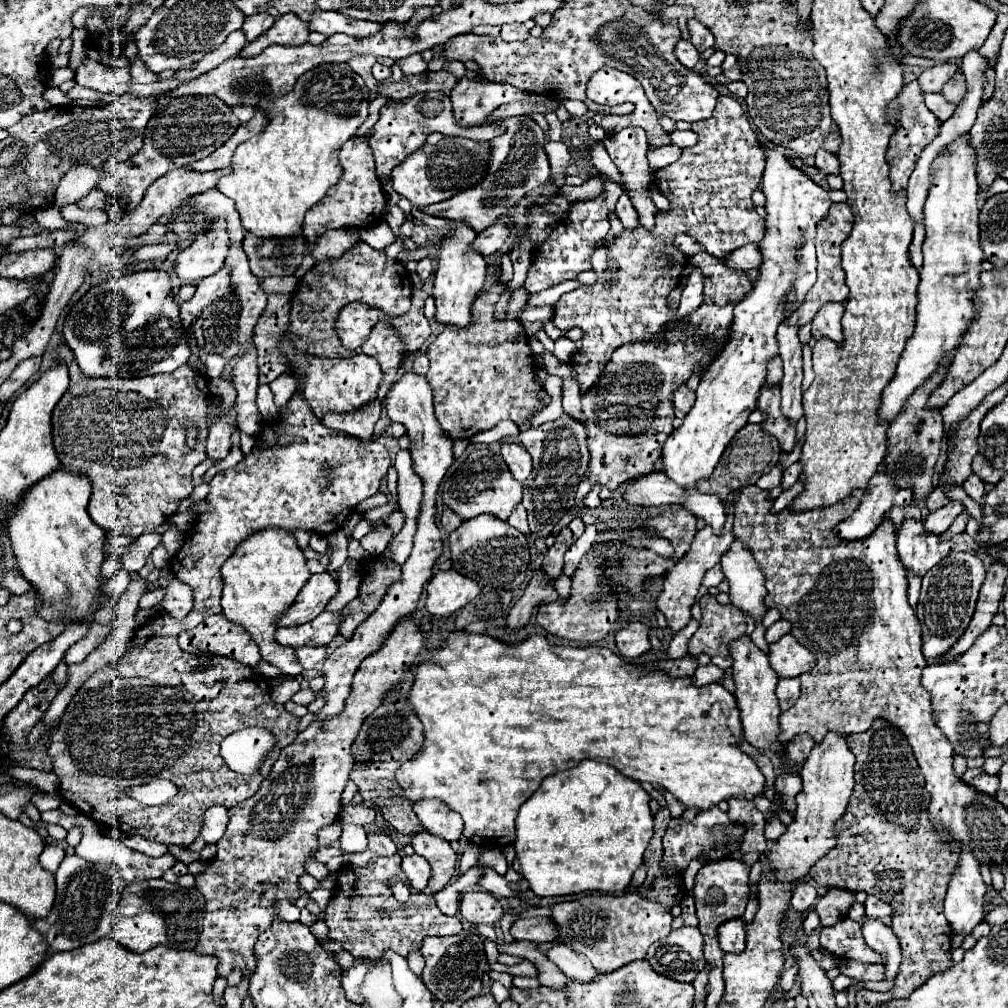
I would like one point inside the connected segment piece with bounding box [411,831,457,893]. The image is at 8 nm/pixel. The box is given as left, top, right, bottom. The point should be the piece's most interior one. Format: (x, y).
(441, 857)

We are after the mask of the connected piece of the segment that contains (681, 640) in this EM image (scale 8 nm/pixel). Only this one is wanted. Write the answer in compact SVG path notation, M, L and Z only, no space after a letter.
M691 619L679 633L673 635L673 639L671 639L667 649L667 653L669 653L671 659L679 659L679 657L685 657L687 655L687 641L697 631L697 625L699 623L695 619Z

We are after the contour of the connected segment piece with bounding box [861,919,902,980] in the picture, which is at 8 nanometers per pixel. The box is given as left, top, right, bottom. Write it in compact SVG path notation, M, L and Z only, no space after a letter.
M869 919L861 925L863 937L867 945L877 951L883 957L883 967L885 968L885 980L895 980L902 961L901 945L897 935L891 931L887 923Z

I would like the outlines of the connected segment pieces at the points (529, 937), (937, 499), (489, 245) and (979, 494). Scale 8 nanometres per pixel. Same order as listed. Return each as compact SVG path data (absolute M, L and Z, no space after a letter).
M529 917L529 919L517 919L511 925L511 937L517 941L553 941L555 939L555 927L545 917Z
M939 485L939 487L935 487L931 493L929 493L929 497L927 497L927 509L929 511L937 511L937 509L941 509L943 505L949 505L953 499L949 499L947 495L945 495L945 487L943 485Z
M495 223L491 227L487 227L485 231L481 231L475 239L475 249L479 249L479 253L483 253L485 257L491 253L497 253L501 249L501 245L511 237L513 227L511 225L503 225L503 223Z
M977 475L967 477L967 481L963 483L963 489L965 489L965 493L967 493L973 501L977 501L977 503L981 503L981 501L983 501L985 489L983 489L983 481L981 481Z

